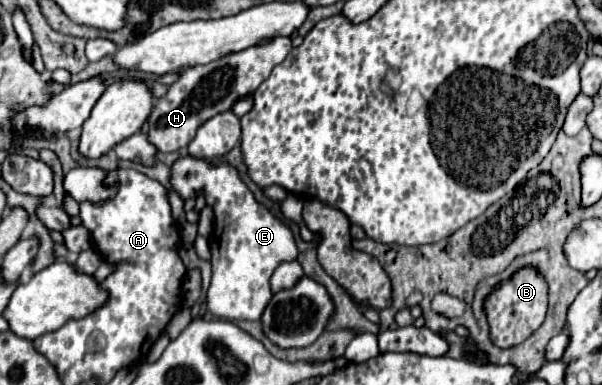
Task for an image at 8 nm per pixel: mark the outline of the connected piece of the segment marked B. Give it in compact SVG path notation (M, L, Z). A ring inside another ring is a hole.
M535 266L519 268L509 280L497 284L483 302L489 322L489 338L497 348L513 348L527 340L545 320L547 314L547 280Z

